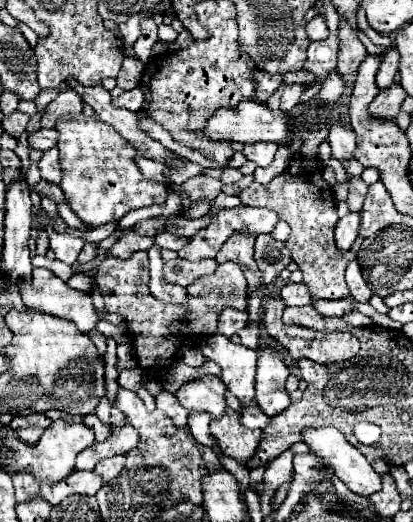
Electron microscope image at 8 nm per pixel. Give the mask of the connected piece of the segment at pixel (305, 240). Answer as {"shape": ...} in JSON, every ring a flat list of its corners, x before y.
{"shape":[[294,155,282,175,274,177,268,185,260,185,254,181,250,187,242,189,238,197,242,205,266,207,276,211,276,215,290,225,292,233,284,241,284,245,288,247,292,261,296,261,298,269,302,271,312,301,350,297,350,289,346,287,344,281,344,271,346,265,356,255,352,251,340,253,336,249,334,243,334,225,338,221,336,201,332,187,322,177,322,163,318,159,306,159,302,155]]}

